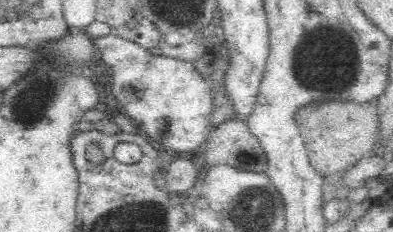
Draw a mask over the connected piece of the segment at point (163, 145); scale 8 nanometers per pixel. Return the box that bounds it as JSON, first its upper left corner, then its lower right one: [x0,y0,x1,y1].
[91,34,213,158]

